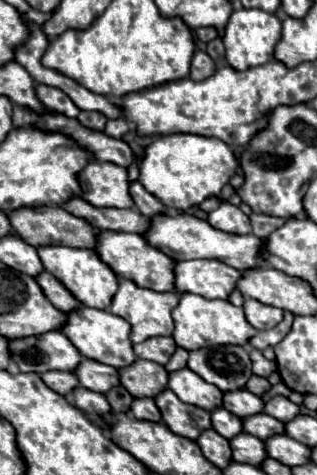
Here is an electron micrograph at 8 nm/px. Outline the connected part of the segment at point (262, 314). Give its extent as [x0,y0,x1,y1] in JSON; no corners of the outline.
[243,299,283,331]

